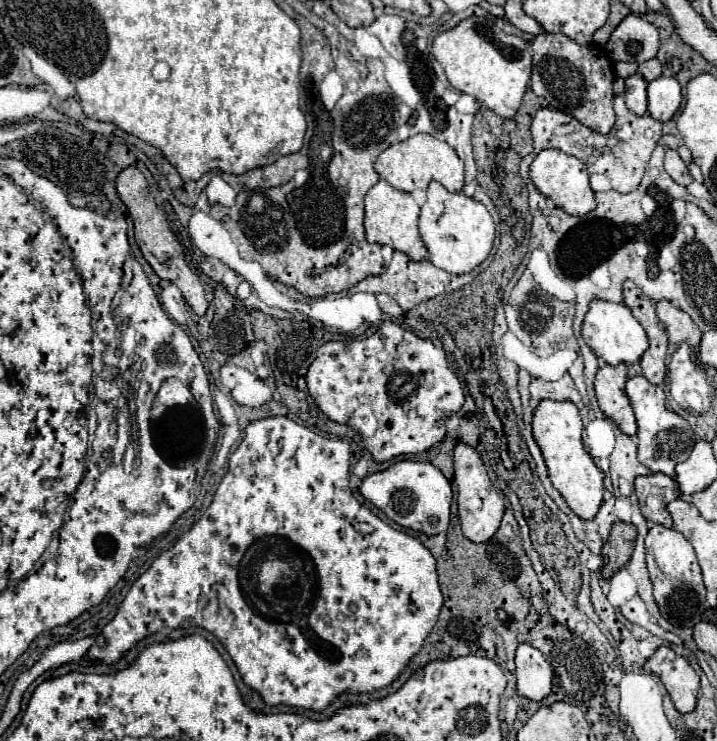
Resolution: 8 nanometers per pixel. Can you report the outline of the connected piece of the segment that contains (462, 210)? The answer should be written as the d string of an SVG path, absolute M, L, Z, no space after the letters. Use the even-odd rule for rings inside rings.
M431 182L427 200L421 206L419 232L429 250L429 260L437 268L449 274L467 274L489 256L495 240L495 222L481 202L475 202L463 192L451 194L439 182Z

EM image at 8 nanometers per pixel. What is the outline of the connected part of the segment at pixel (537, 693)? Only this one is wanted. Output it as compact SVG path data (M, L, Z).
M519 644L515 654L515 676L517 676L517 692L529 700L543 700L551 692L553 672L543 658L543 654L531 644Z

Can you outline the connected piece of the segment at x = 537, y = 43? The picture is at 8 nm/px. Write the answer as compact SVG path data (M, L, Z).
M537 34L531 42L533 48L533 76L531 90L543 100L545 106L575 116L583 126L597 134L607 136L615 126L613 110L613 60L607 50L595 44L581 46L563 34Z

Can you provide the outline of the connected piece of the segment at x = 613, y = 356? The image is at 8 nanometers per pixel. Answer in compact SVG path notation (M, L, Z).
M593 300L589 304L589 312L585 314L581 334L583 334L585 344L595 352L595 356L603 358L611 366L617 366L621 362L625 362L625 364L639 362L643 352L649 348L649 340L647 340L643 326L633 318L631 310L625 304Z

